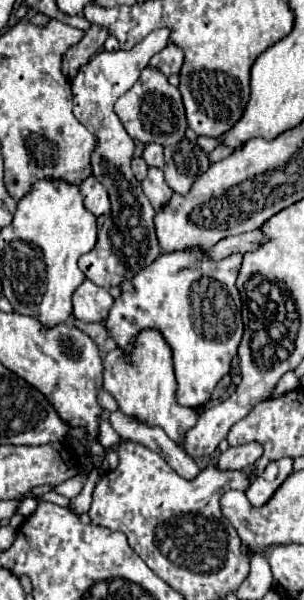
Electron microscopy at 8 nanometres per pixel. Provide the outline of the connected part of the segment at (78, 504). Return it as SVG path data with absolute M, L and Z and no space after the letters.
M93 469L93 471L89 473L89 479L87 479L83 491L81 491L77 497L73 497L71 503L69 503L69 509L71 509L71 511L75 511L77 515L89 511L89 505L91 505L91 493L93 493L93 487L95 487L95 483L99 481L99 477L101 477L101 475L99 475L99 469Z

